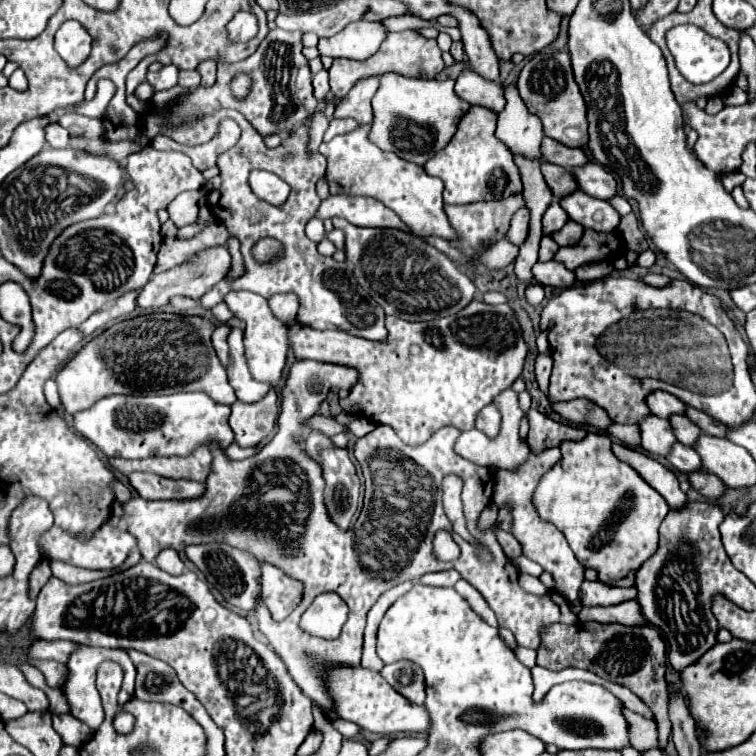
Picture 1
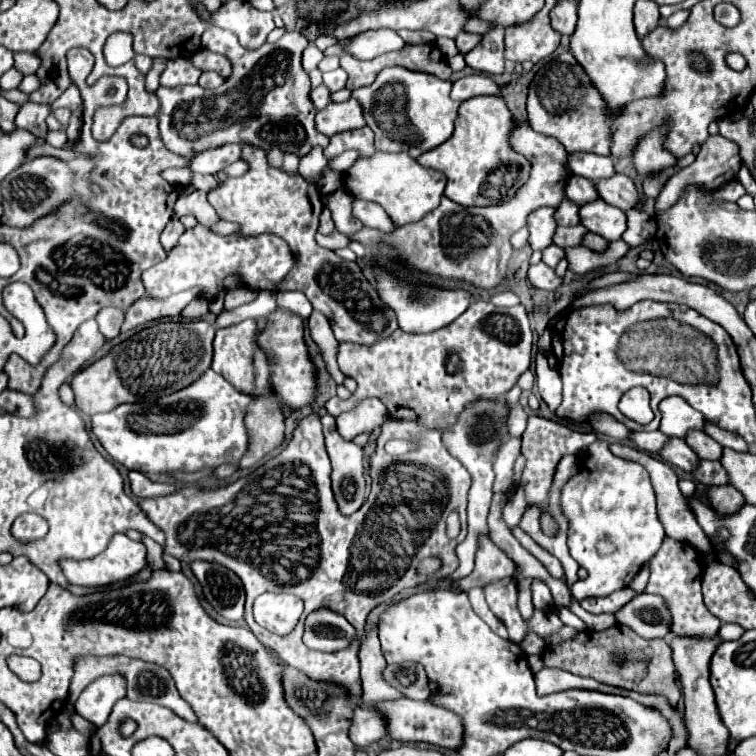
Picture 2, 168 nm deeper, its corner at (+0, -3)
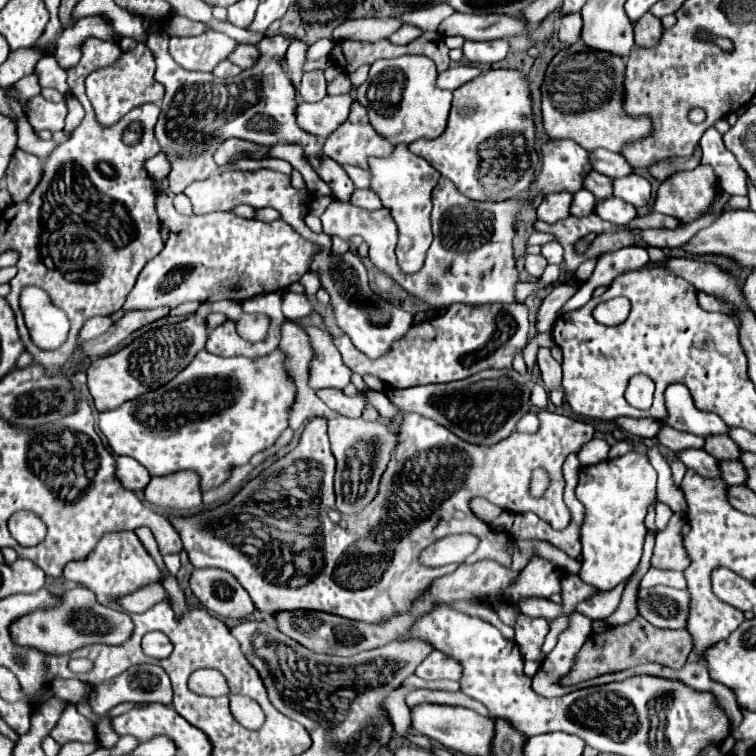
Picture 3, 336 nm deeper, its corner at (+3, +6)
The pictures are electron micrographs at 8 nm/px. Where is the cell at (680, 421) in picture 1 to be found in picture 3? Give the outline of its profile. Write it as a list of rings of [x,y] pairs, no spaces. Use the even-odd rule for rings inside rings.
[[[726,434],[708,436],[704,438],[704,450],[714,456],[716,460],[738,460],[740,448],[734,440],[730,440]]]

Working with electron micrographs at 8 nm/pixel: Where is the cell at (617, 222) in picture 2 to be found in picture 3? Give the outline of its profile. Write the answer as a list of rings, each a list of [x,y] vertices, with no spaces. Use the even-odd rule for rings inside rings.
[[[606,198],[606,200],[596,204],[594,214],[600,216],[602,220],[606,220],[606,222],[624,226],[636,216],[636,208],[632,204],[620,200],[620,198]]]

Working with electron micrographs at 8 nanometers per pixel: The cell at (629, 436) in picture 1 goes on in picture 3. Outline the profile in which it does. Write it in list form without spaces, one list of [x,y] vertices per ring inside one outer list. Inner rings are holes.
[[[662,426],[654,438],[656,438],[658,444],[666,446],[672,452],[678,452],[678,450],[684,450],[684,448],[702,448],[704,446],[704,438],[680,432],[680,430],[670,428],[670,426]]]

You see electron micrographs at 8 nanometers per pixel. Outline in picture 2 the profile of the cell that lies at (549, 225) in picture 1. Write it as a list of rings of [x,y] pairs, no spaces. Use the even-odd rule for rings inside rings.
[[[565,199],[555,211],[557,225],[577,225],[579,223],[579,207],[573,205],[571,199]]]

